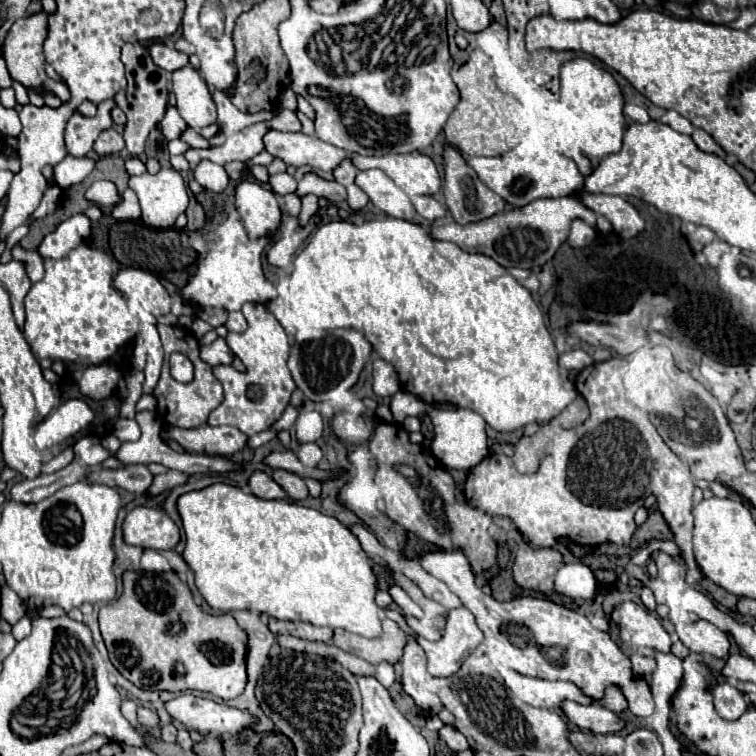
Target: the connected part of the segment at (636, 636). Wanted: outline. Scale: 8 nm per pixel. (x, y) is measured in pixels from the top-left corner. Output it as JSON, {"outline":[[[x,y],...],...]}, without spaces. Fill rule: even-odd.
{"outline":[[[622,602],[620,626],[632,632],[632,642],[636,646],[650,646],[658,652],[670,652],[670,636],[660,624],[658,616],[646,606],[636,602]]]}

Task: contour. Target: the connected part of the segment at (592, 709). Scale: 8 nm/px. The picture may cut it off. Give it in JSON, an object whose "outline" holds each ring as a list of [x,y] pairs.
{"outline":[[[564,700],[560,706],[562,712],[568,716],[570,722],[574,722],[578,728],[590,730],[594,734],[610,734],[610,732],[620,732],[624,728],[624,722],[608,708],[600,704],[576,704],[572,700]]]}

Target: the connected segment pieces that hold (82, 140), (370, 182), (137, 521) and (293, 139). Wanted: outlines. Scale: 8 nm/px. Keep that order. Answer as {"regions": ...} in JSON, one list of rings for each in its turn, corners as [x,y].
{"regions":[[[[114,100],[100,102],[94,118],[86,118],[78,112],[72,114],[72,118],[68,120],[68,126],[66,126],[66,134],[64,134],[68,154],[72,154],[74,158],[84,158],[92,152],[92,144],[98,138],[98,134],[112,126],[110,110],[114,106],[116,106]]],[[[360,170],[356,186],[370,198],[370,202],[392,218],[412,220],[416,214],[410,198],[380,170]]],[[[136,506],[122,524],[124,542],[140,548],[170,550],[180,540],[178,526],[160,508]]],[[[268,130],[264,134],[264,150],[274,158],[280,158],[288,166],[312,166],[318,170],[332,170],[348,154],[316,136],[302,132]]]]}

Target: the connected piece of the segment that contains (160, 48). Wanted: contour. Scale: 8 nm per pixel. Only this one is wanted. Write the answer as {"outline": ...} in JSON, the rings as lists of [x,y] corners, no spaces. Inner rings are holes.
{"outline":[[[162,42],[152,44],[148,50],[150,50],[150,56],[152,56],[154,64],[164,68],[166,72],[174,72],[174,70],[178,70],[178,68],[188,64],[188,56],[186,54],[174,50],[174,48],[170,48],[170,46],[162,44]]]}

